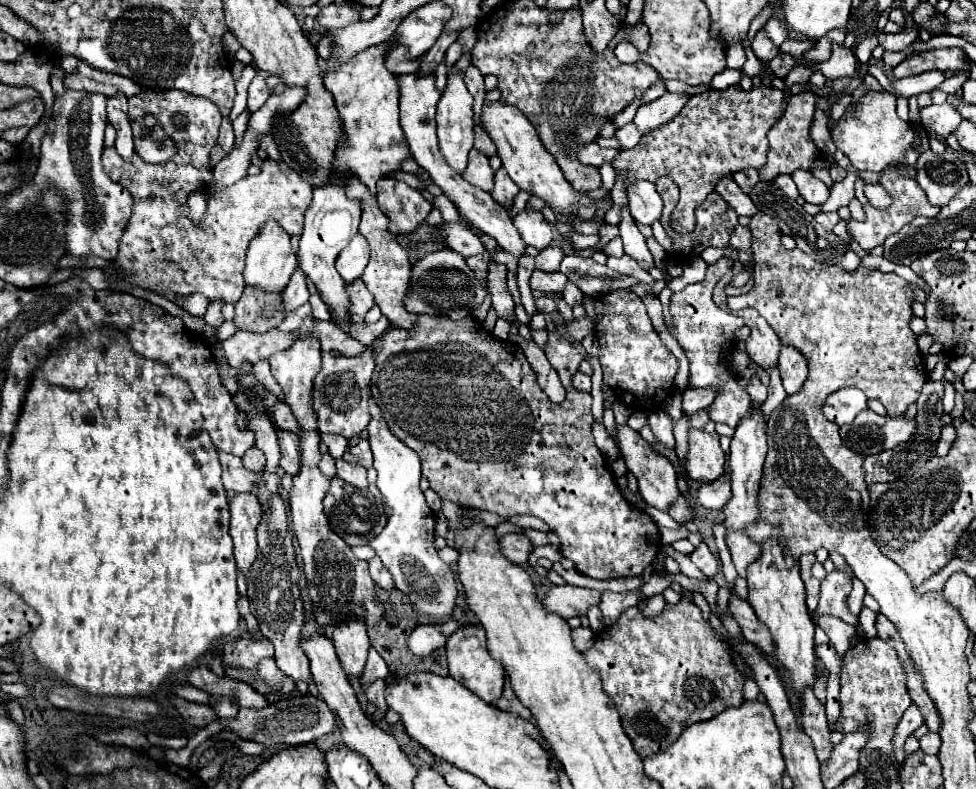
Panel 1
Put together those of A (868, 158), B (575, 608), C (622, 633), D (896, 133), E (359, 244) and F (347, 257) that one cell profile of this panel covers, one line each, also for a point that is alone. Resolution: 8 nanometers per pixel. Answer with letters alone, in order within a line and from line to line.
A D
B
C
E F

